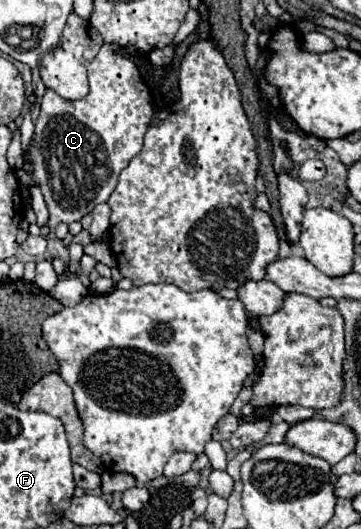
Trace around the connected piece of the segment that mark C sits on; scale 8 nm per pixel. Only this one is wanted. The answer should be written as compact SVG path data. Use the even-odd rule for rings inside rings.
M103 44L97 52L95 60L89 64L89 94L81 100L69 102L63 100L53 90L47 90L41 98L41 112L39 120L35 124L35 132L31 138L31 146L27 152L27 158L33 166L33 172L21 170L23 180L21 186L39 186L43 192L43 198L49 208L49 240L55 240L55 228L59 222L71 224L75 220L81 220L85 214L89 214L97 204L107 202L111 192L117 186L119 172L135 158L135 154L143 148L143 136L147 132L147 126L151 122L155 112L153 108L153 95L148 84L141 78L141 72L137 64L123 54L119 54L117 44Z

